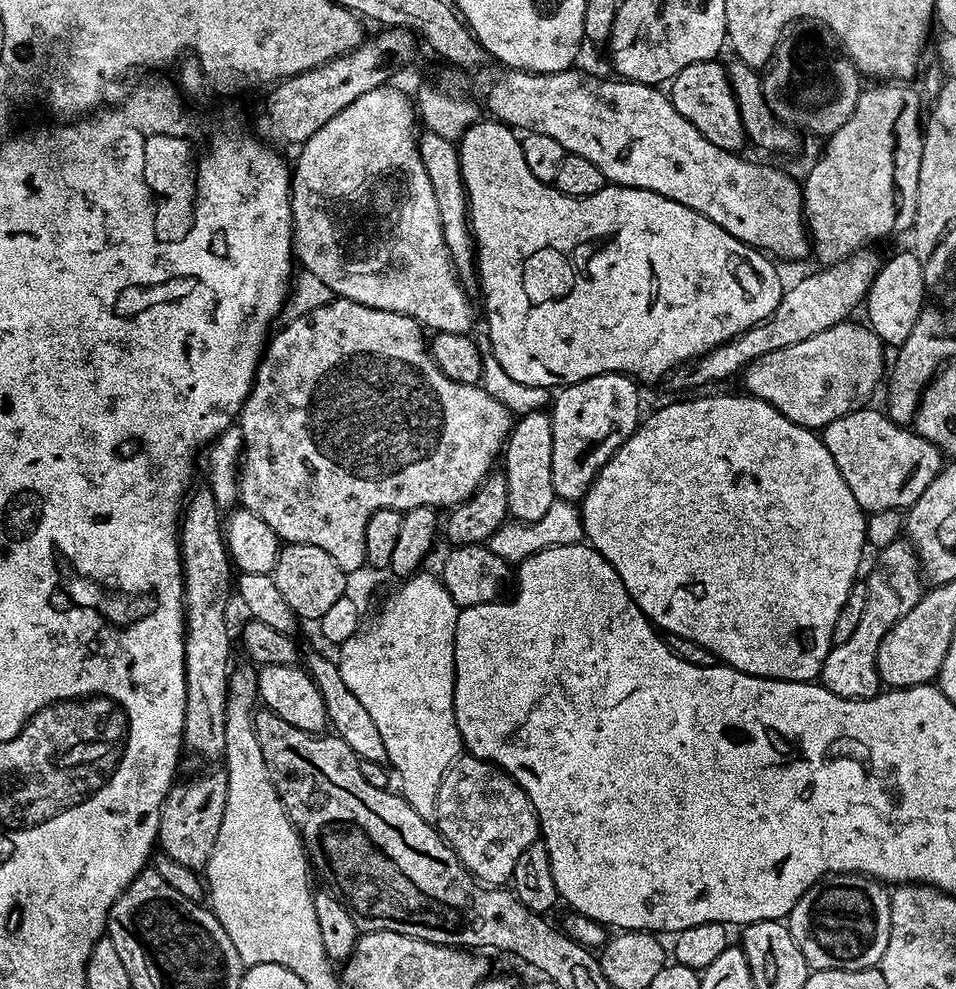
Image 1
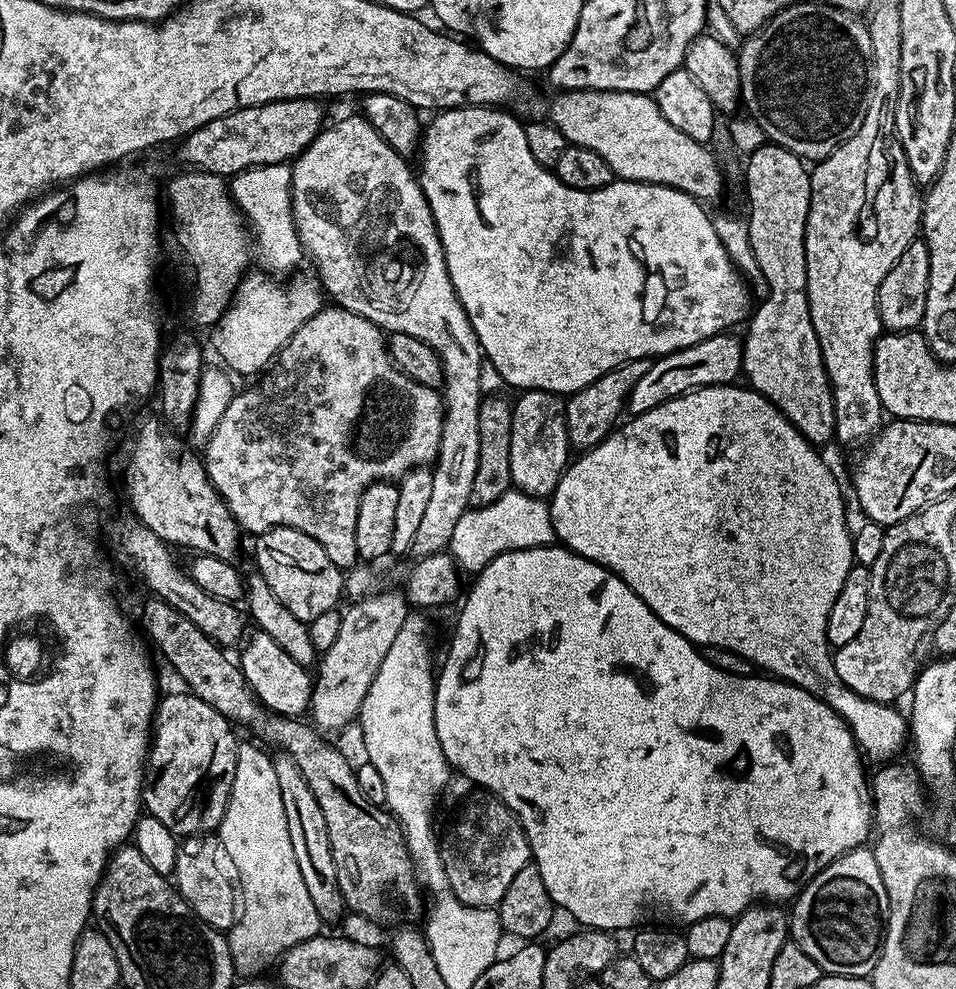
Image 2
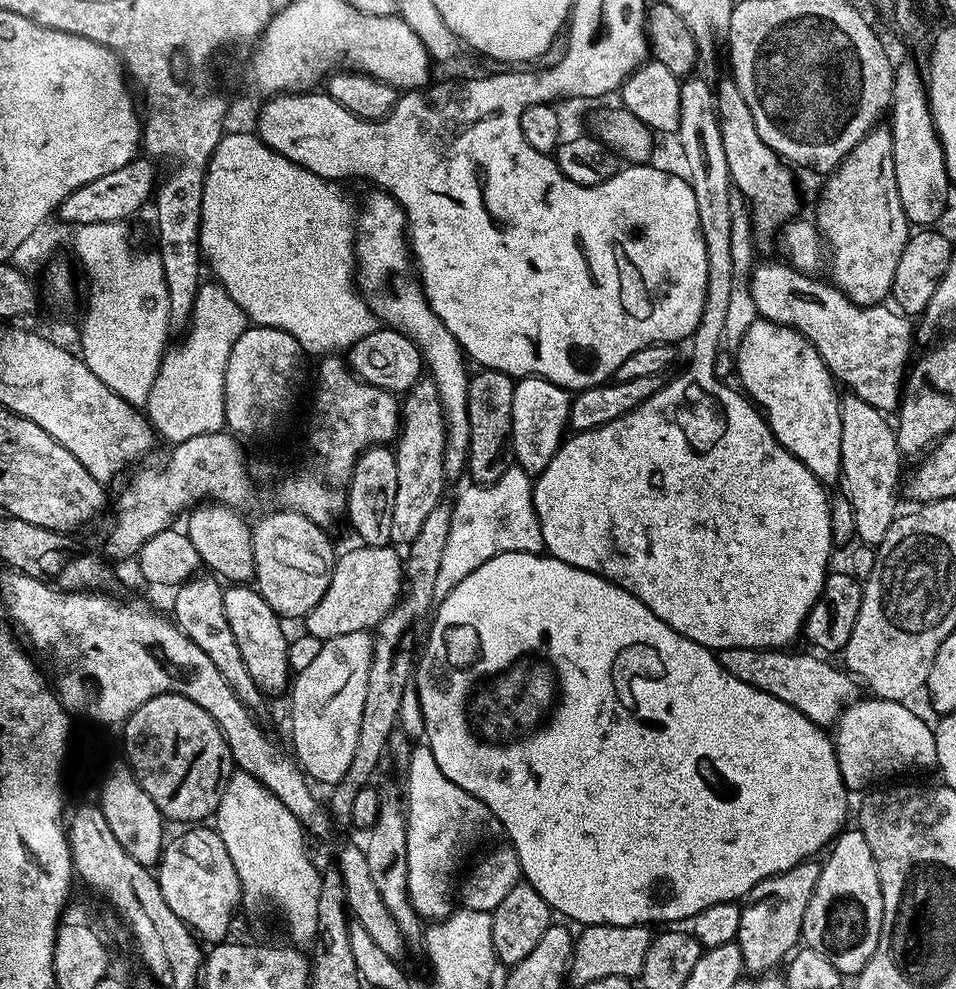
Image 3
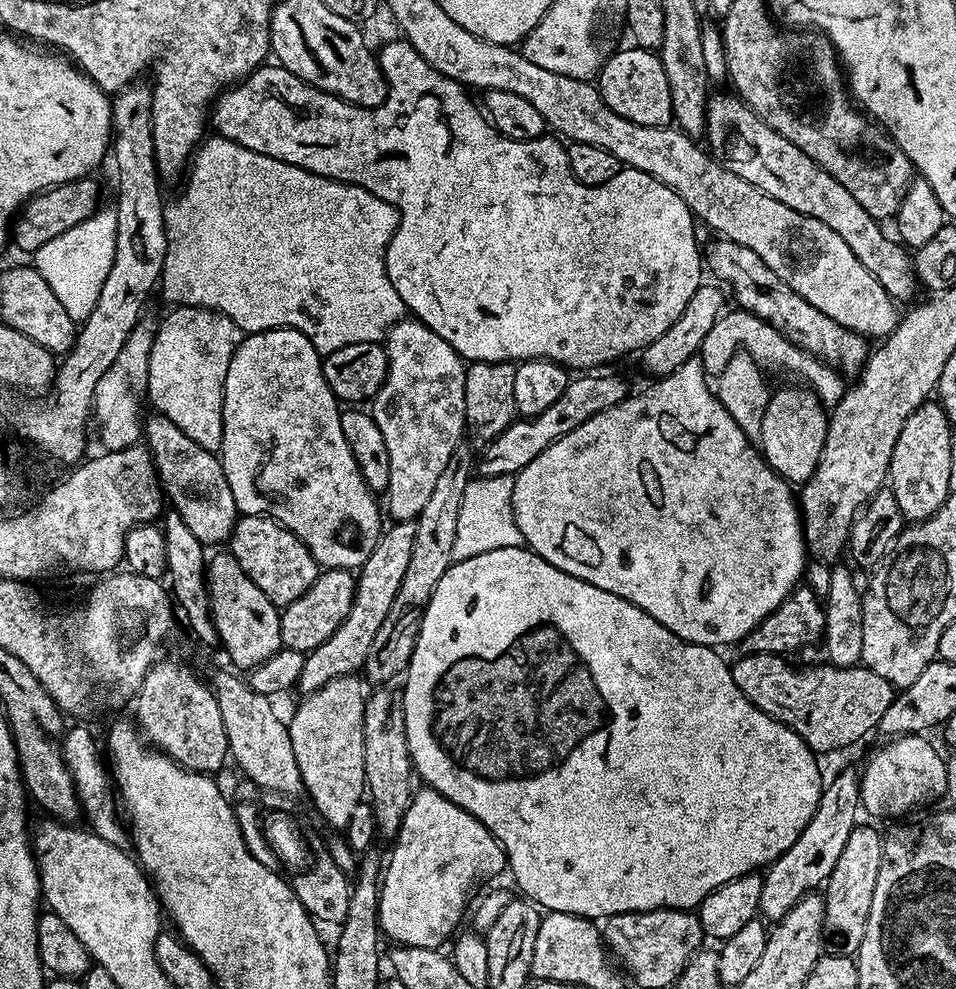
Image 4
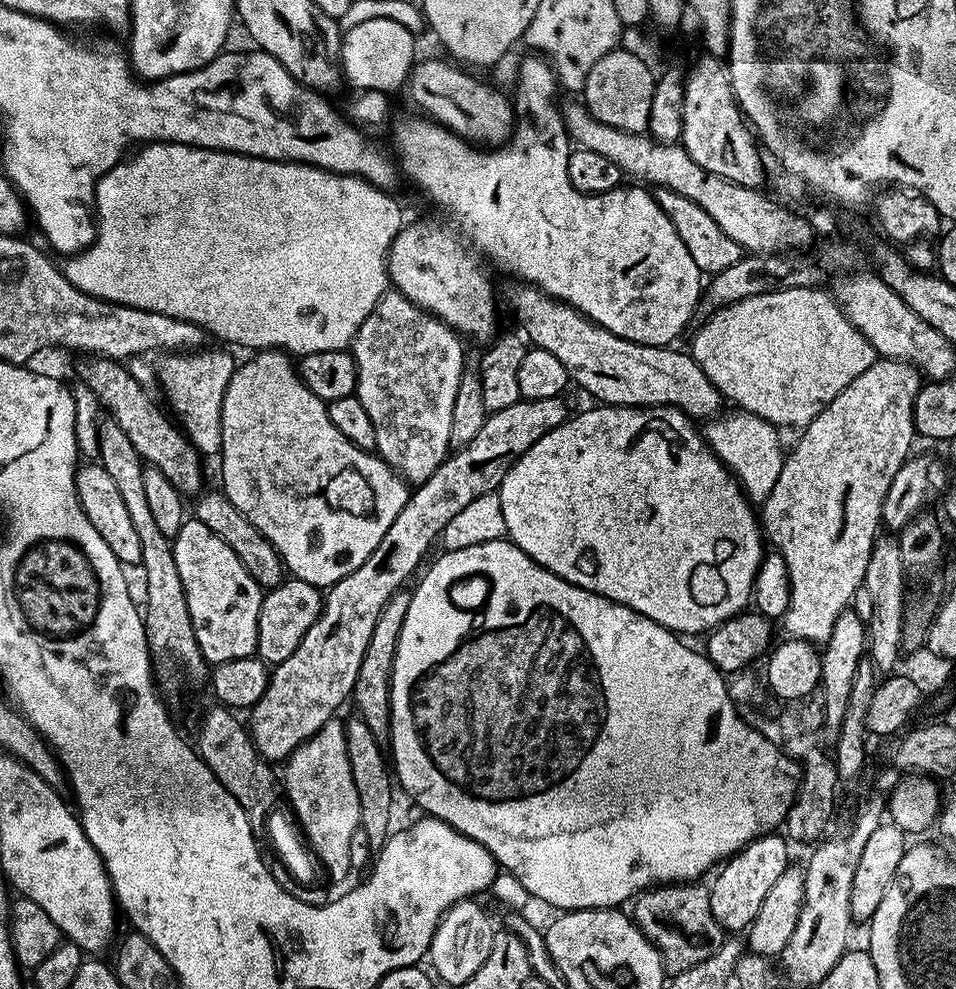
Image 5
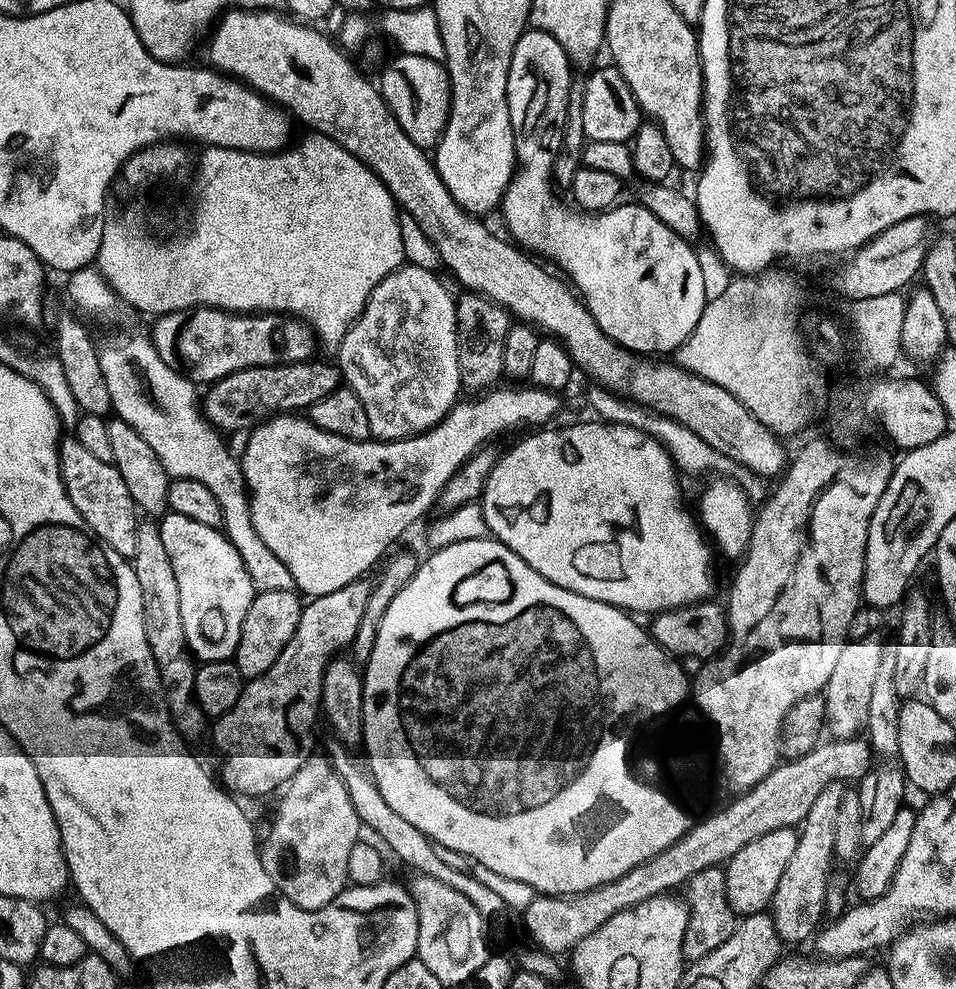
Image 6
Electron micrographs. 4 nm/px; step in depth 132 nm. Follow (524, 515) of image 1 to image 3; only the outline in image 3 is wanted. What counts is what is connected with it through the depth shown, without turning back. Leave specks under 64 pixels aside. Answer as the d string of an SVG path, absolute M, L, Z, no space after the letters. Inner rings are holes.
M522 376L516 380L512 399L510 452L514 460L516 455L515 463L519 467L529 474L539 474L550 458L554 458L569 431L568 415L571 409L572 396L569 389L560 388L541 376Z

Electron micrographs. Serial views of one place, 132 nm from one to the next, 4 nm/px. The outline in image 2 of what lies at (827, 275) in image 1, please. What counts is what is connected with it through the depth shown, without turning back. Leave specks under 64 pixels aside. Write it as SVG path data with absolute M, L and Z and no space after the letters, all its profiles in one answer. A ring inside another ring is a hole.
M720 333L704 339L700 343L695 343L694 346L684 347L682 350L674 351L669 355L657 357L650 368L634 384L628 393L626 401L626 410L629 415L640 416L646 410L653 409L654 406L661 405L662 402L668 401L670 398L680 397L682 393L692 392L695 388L706 388L714 385L729 384L735 381L736 376L740 376L742 372L742 347L743 343L737 336L732 336L731 333Z

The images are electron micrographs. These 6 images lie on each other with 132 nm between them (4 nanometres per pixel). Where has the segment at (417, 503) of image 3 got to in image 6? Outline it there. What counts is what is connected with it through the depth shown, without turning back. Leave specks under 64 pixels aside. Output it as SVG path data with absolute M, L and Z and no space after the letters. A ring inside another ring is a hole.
M401 265L390 275L387 275L382 282L378 282L371 291L370 298L364 304L360 317L350 326L350 330L342 338L338 349L338 367L343 383L358 394L362 406L366 409L366 418L370 421L372 436L378 440L407 440L410 436L416 436L420 432L430 430L443 418L450 409L458 403L461 395L460 379L458 378L458 346L456 345L456 301L455 297L446 290L445 286L434 276L433 269Z

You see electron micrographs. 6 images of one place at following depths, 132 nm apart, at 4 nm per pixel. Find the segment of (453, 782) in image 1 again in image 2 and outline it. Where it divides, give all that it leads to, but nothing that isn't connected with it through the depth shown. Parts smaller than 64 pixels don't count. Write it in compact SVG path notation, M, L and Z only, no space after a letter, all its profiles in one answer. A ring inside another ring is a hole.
M476 794L472 801L460 812L460 820L456 820L448 828L448 848L440 848L440 857L444 860L446 878L450 878L450 886L458 898L471 908L496 908L502 902L510 882L518 875L522 866L530 863L532 851L528 845L526 834L522 830L515 812L511 812L501 800L491 794Z

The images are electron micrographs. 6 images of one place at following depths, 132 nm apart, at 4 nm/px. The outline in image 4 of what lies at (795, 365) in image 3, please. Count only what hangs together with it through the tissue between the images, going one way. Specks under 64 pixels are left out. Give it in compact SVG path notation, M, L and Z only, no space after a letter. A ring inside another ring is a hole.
M796 386L800 388L784 388L780 391L776 390L770 397L770 402L767 406L767 412L764 414L764 420L762 422L761 434L758 439L758 444L761 449L761 453L764 459L767 461L768 465L771 466L772 469L775 470L784 480L789 482L794 486L802 486L806 481L809 480L810 477L813 476L814 470L817 469L817 464L821 460L822 450L825 448L825 440L826 440L826 430L828 429L828 412L825 408L825 405L821 403L821 401L816 396L816 393L812 391L812 389L806 386Z

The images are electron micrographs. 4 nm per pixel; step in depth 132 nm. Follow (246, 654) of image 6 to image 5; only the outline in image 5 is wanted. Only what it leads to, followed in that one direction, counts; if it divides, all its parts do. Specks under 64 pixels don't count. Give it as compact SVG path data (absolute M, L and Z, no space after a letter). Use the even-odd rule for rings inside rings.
M286 578L277 588L267 589L258 614L256 656L269 666L286 662L286 658L290 658L290 654L298 650L302 638L306 638L306 630L314 626L323 608L324 596L321 589L310 582Z

